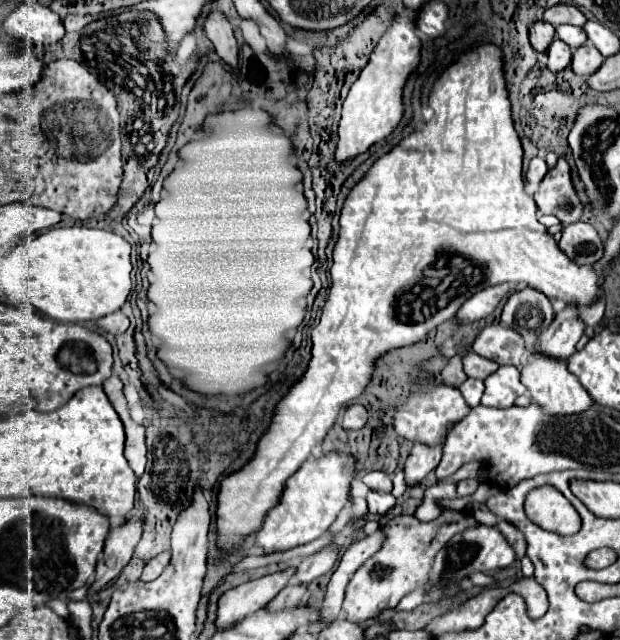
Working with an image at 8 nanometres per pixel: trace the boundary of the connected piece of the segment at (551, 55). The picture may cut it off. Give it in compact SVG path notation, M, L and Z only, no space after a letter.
M558 37L554 39L554 43L550 43L546 55L548 55L548 69L550 71L566 69L570 65L570 59L572 59L570 47L566 47L566 43L562 43Z

